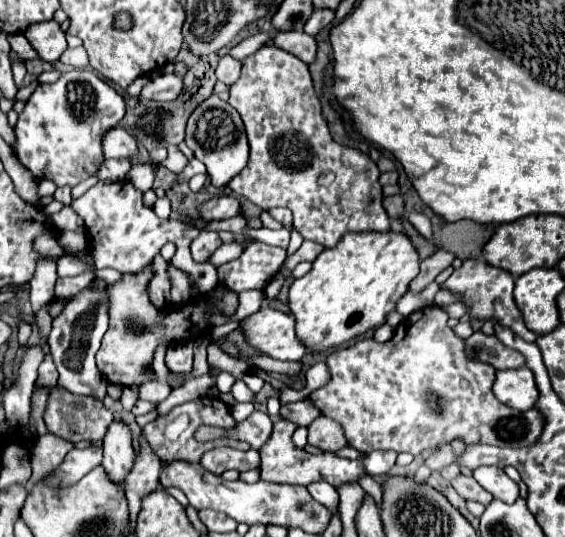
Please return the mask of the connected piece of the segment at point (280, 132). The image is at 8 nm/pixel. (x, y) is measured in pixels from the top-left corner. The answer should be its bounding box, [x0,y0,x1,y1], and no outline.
[229,45,391,247]

